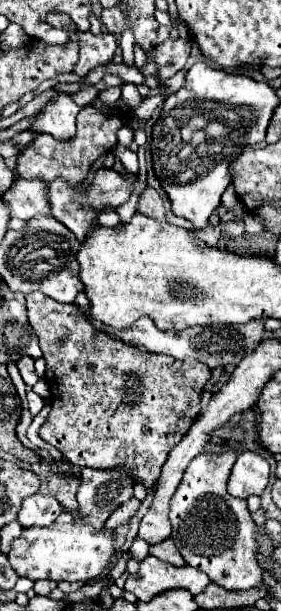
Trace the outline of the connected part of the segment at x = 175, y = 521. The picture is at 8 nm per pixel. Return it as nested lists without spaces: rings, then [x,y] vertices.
[[[236,428],[228,442],[226,442],[226,450],[222,454],[200,454],[196,456],[186,474],[184,474],[184,480],[180,482],[176,494],[172,496],[172,504],[170,504],[170,524],[172,524],[172,540],[176,544],[176,548],[180,550],[184,562],[188,566],[194,566],[196,570],[208,574],[208,578],[222,586],[224,590],[248,590],[248,588],[254,588],[254,586],[260,586],[262,584],[262,568],[260,568],[260,562],[256,560],[256,554],[258,554],[258,542],[256,538],[260,536],[260,530],[256,528],[254,520],[250,518],[250,512],[246,508],[246,500],[240,500],[240,498],[234,498],[228,494],[226,490],[226,480],[228,480],[228,474],[236,462],[236,456],[238,456],[238,440],[242,438],[242,430]]]

